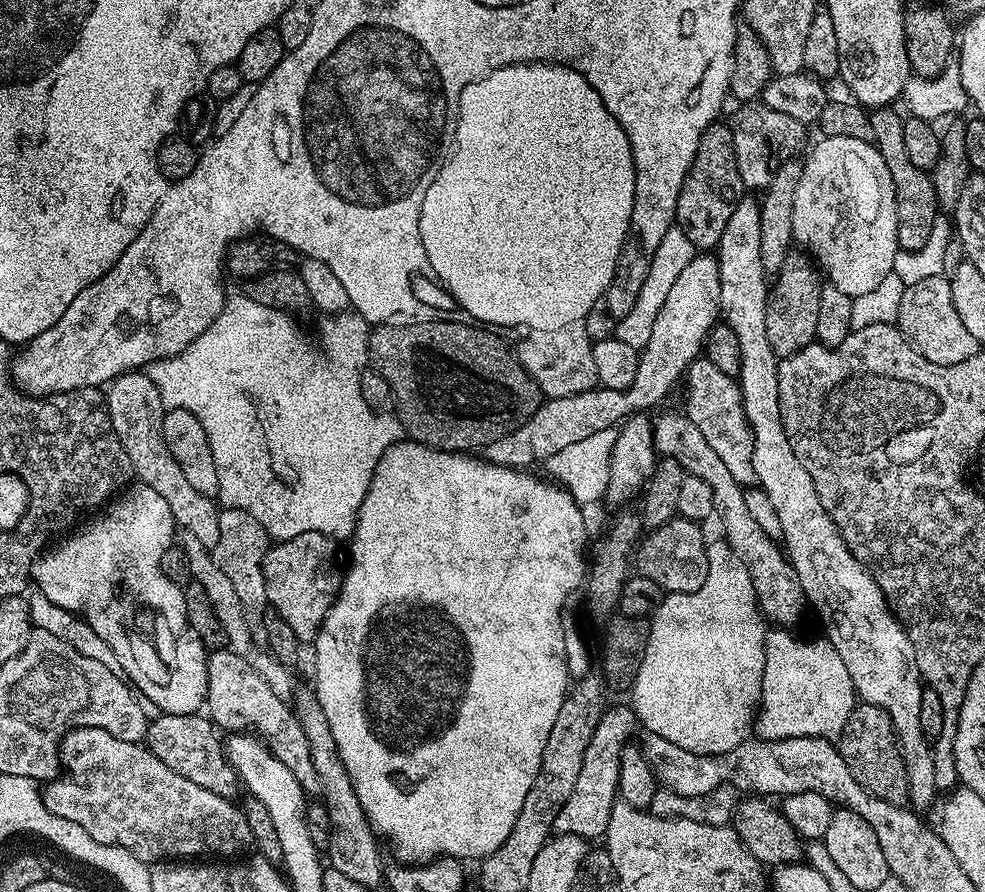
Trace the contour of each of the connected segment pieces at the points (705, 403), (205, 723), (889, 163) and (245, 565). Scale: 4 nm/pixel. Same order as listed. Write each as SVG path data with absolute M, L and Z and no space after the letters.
M699 356L687 368L685 384L685 415L698 427L713 451L721 457L735 481L745 488L755 485L757 478L753 466L753 432L749 428L745 407L742 406L739 381L723 373L708 357Z
M160 714L149 723L146 747L156 755L170 770L182 774L194 782L194 786L202 786L202 790L210 790L226 800L239 797L242 783L232 763L227 758L225 745L217 725L204 714Z
M895 107L877 108L871 113L872 140L876 149L882 154L882 162L886 162L886 170L890 170L890 178L894 182L894 198L896 199L896 217L898 218L898 242L906 251L921 250L930 237L938 215L938 205L931 175L923 172L910 158L906 150L906 141L902 139L902 126L905 117Z
M224 508L218 518L218 542L212 549L212 557L230 578L238 598L242 602L242 610L246 610L246 622L254 630L264 623L264 613L269 611L268 594L266 592L266 578L264 577L264 559L270 547L268 531L260 525L258 518L254 518L246 510Z

